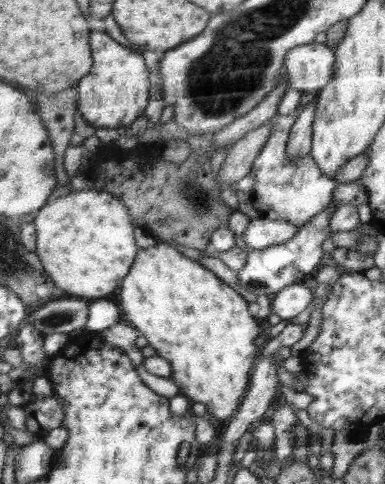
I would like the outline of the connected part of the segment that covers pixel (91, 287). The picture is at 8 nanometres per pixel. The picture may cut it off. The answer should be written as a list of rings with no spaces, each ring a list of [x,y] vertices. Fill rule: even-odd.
[[[69,191],[65,195],[52,200],[34,214],[33,225],[37,233],[37,249],[35,254],[40,259],[45,273],[58,287],[68,295],[104,299],[104,295],[112,293],[114,287],[125,280],[124,275],[133,268],[134,257],[138,257],[138,245],[134,241],[132,216],[128,215],[124,203],[120,203],[110,192]]]

